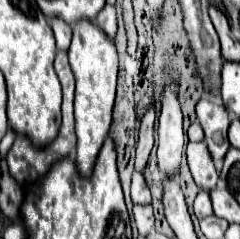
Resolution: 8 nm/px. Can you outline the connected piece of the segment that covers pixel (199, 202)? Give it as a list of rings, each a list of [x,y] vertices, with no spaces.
[[[200,192],[194,200],[194,214],[198,216],[198,220],[212,216],[212,204],[210,204],[210,196],[208,192]]]

